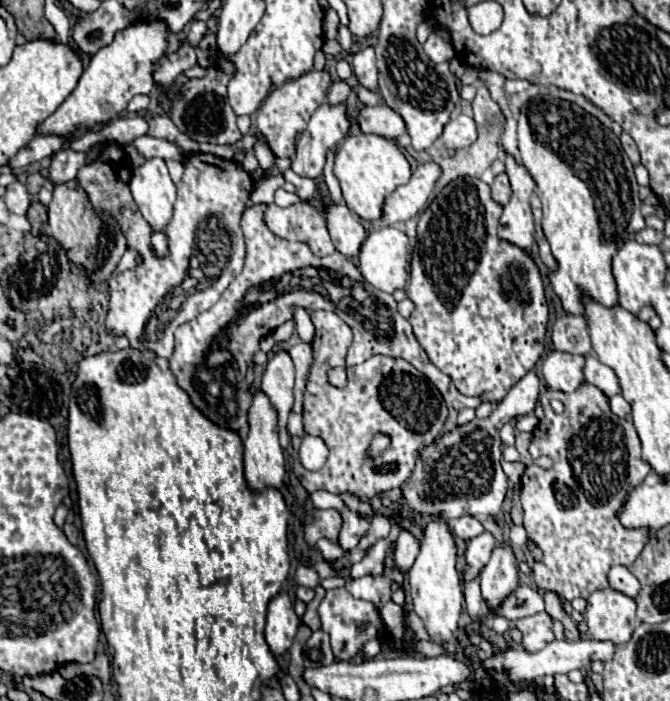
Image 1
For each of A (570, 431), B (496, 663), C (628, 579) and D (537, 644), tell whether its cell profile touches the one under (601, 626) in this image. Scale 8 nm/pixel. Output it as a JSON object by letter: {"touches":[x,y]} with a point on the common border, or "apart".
{"A":{"touches":[597,590]},"B":{"touches":[603,640]},"C":{"touches":[621,592]},"D":"apart"}

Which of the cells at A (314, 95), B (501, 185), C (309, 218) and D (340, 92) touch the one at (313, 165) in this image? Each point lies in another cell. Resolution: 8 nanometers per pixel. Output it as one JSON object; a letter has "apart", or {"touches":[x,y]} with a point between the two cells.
{"A":{"touches":[305,128]},"B":"apart","C":"apart","D":{"touches":[335,103]}}

